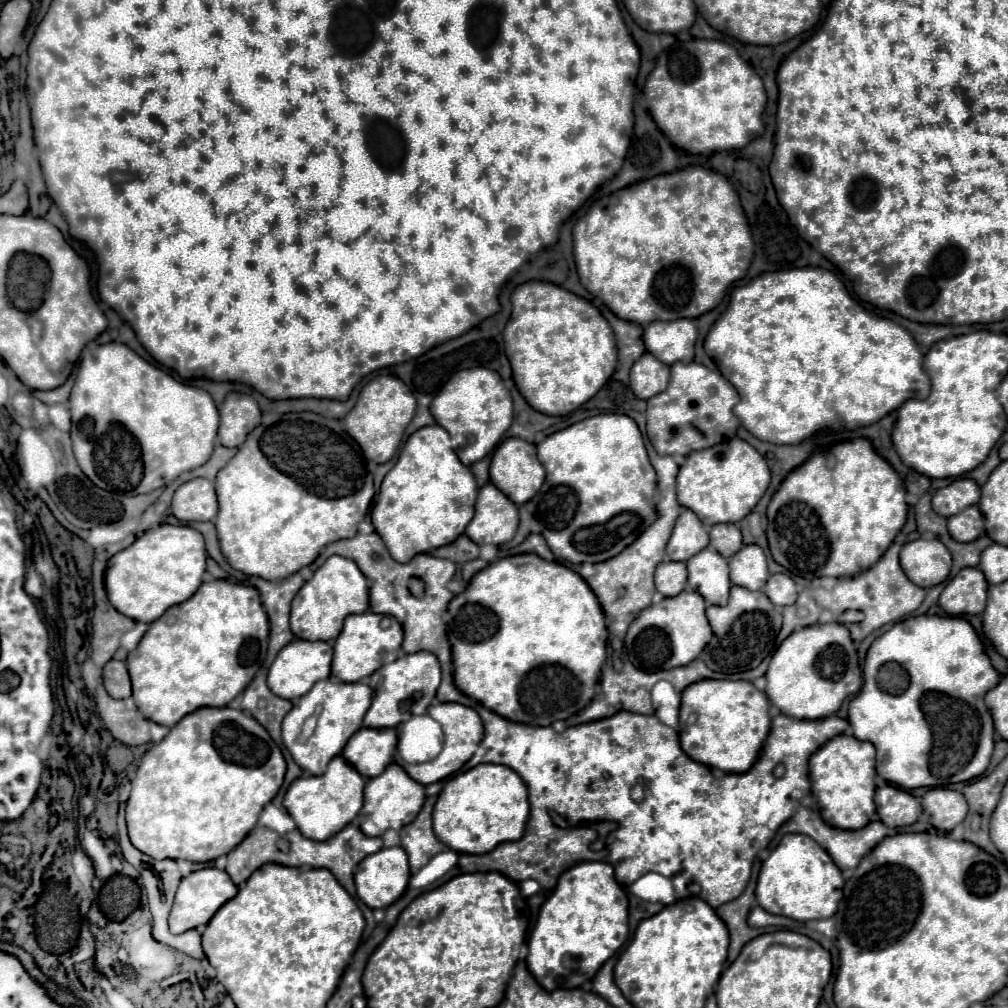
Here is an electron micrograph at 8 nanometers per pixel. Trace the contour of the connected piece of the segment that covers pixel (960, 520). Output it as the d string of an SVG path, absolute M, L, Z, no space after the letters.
M968 506L956 516L948 518L948 532L958 542L972 542L984 534L984 516L978 506Z

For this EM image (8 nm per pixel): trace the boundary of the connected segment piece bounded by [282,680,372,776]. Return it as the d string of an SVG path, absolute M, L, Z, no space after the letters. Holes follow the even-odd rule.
M320 680L312 686L312 690L308 694L304 694L294 708L286 714L284 722L282 722L282 740L284 746L290 750L292 758L296 760L296 764L302 770L308 770L314 776L324 774L328 762L338 756L342 752L342 748L346 746L348 738L362 726L362 718L368 710L368 702L372 700L372 688L364 682L330 682L330 680ZM316 706L322 706L322 712L318 716L318 724L314 734L306 740L306 742L298 742L298 734L302 730L302 722L314 714Z

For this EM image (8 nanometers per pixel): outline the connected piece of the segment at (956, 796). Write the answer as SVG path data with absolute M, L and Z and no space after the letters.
M930 788L922 796L922 808L930 818L930 824L946 832L958 826L968 812L966 798L960 792L948 788Z

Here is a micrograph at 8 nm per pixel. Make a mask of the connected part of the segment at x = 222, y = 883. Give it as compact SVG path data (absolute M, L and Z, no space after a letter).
M202 868L202 870L192 872L190 876L182 878L178 892L176 892L176 898L174 898L172 912L170 912L172 934L182 934L186 930L192 930L192 928L206 924L216 914L216 910L222 904L226 904L228 900L232 900L236 894L238 894L236 884L228 878L228 874L224 870L218 870L218 868Z

